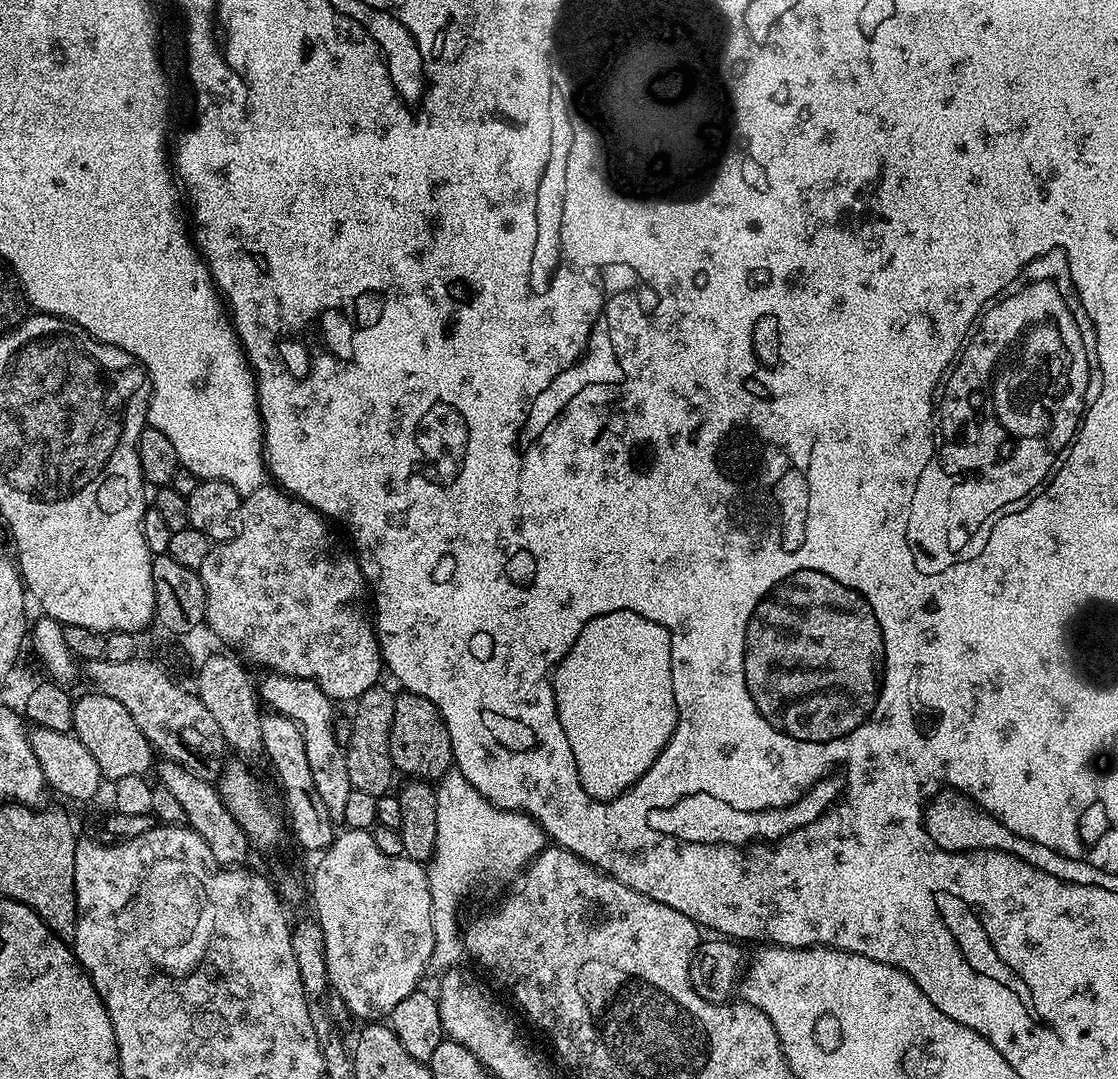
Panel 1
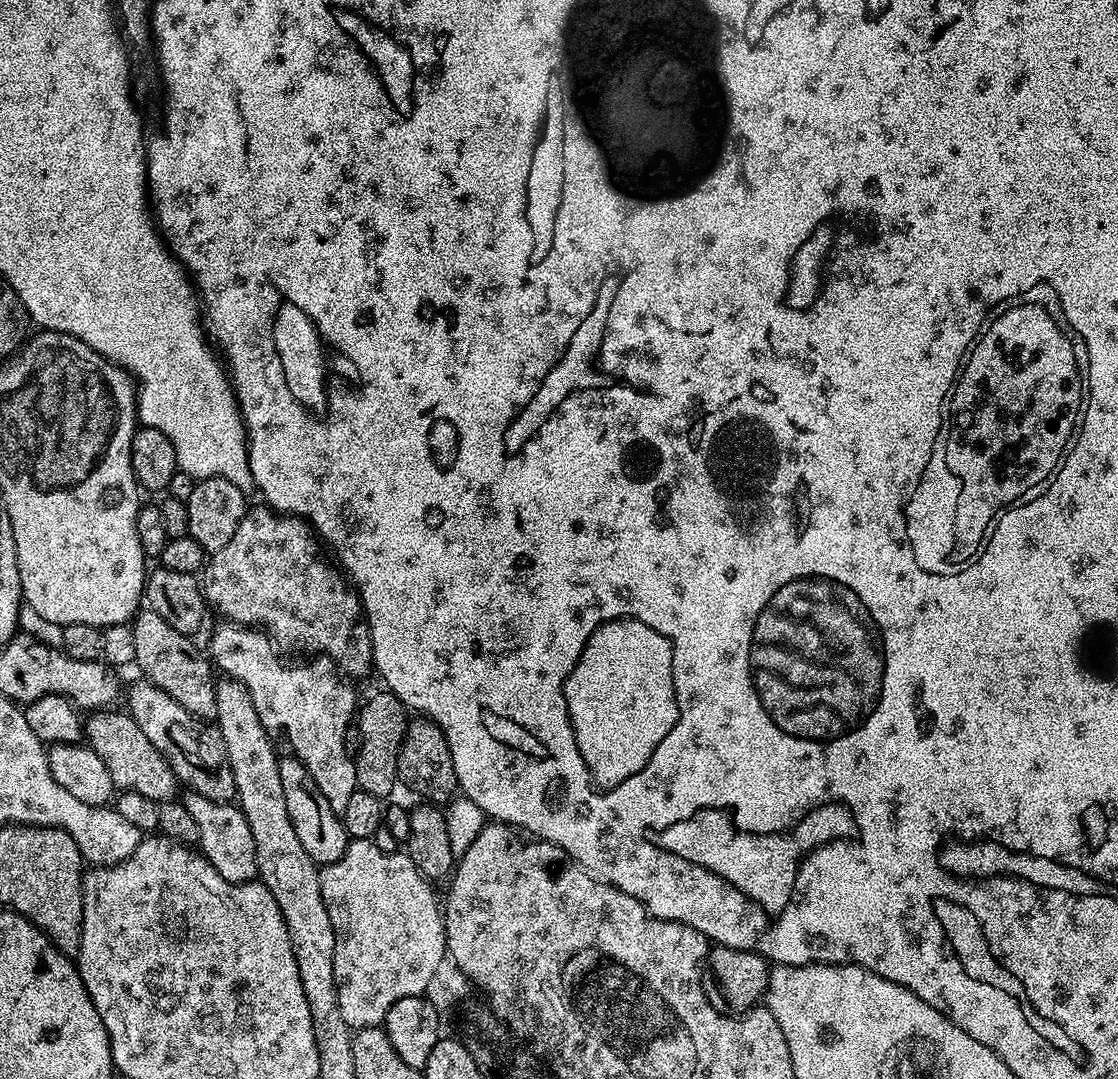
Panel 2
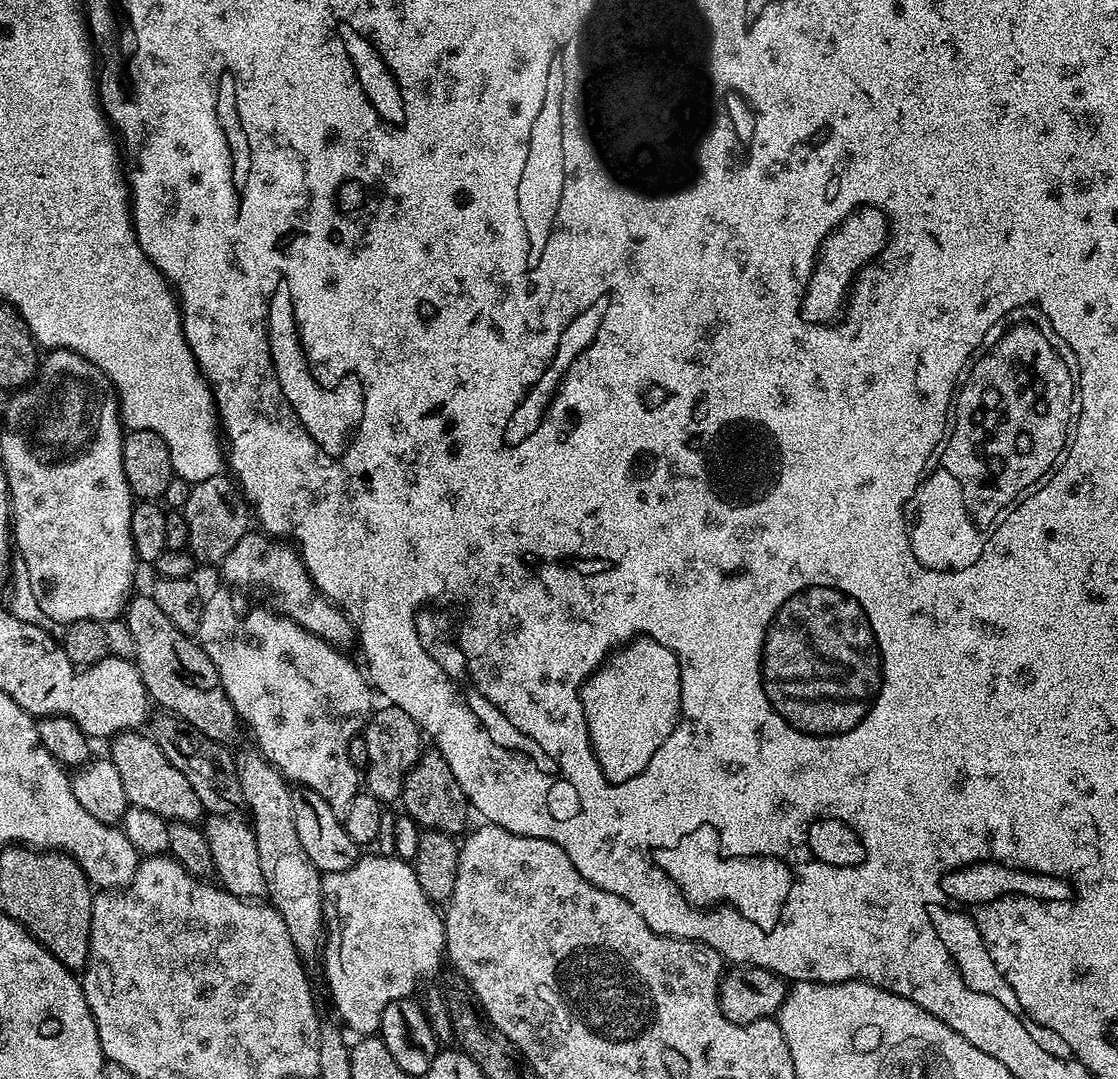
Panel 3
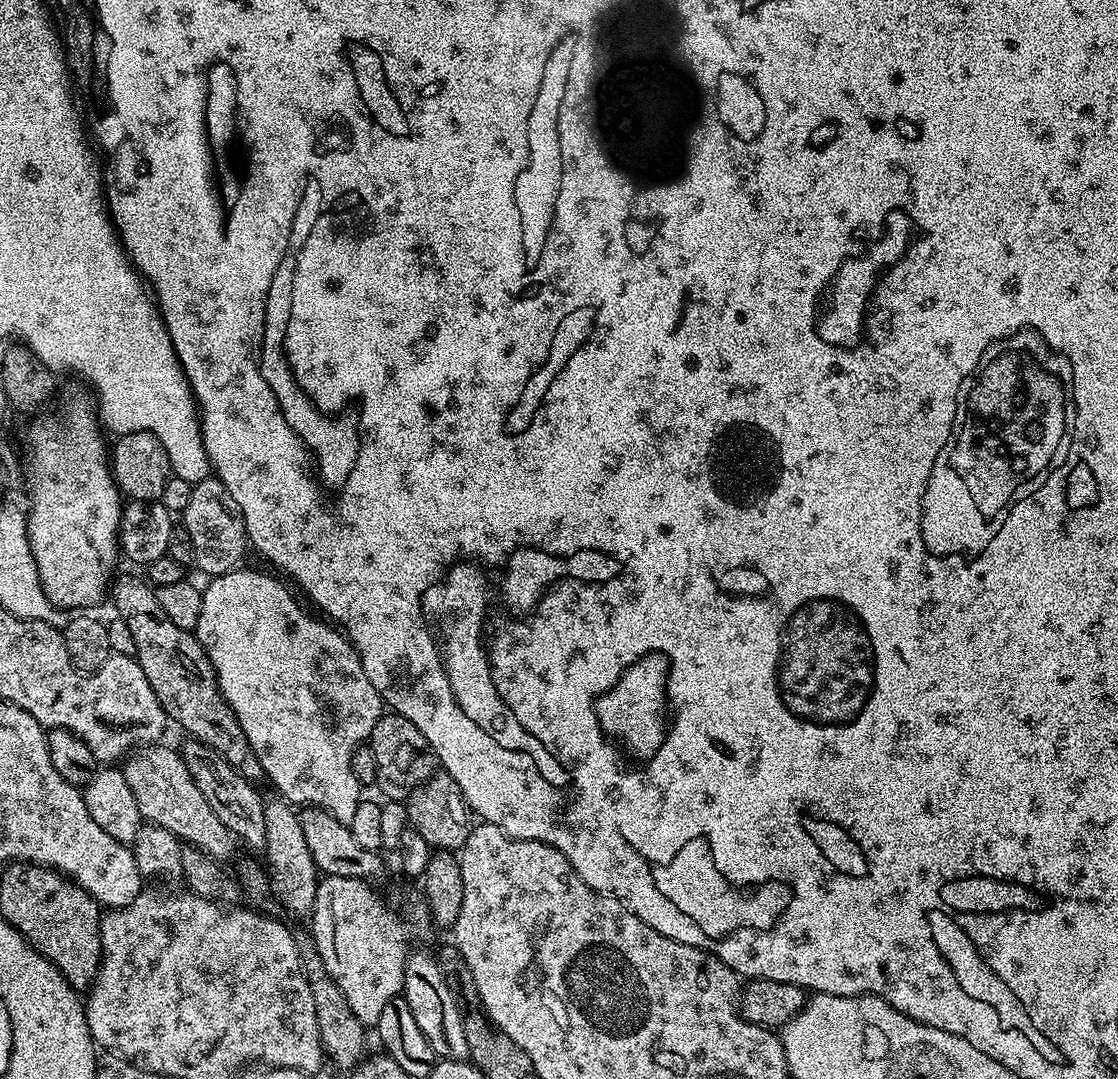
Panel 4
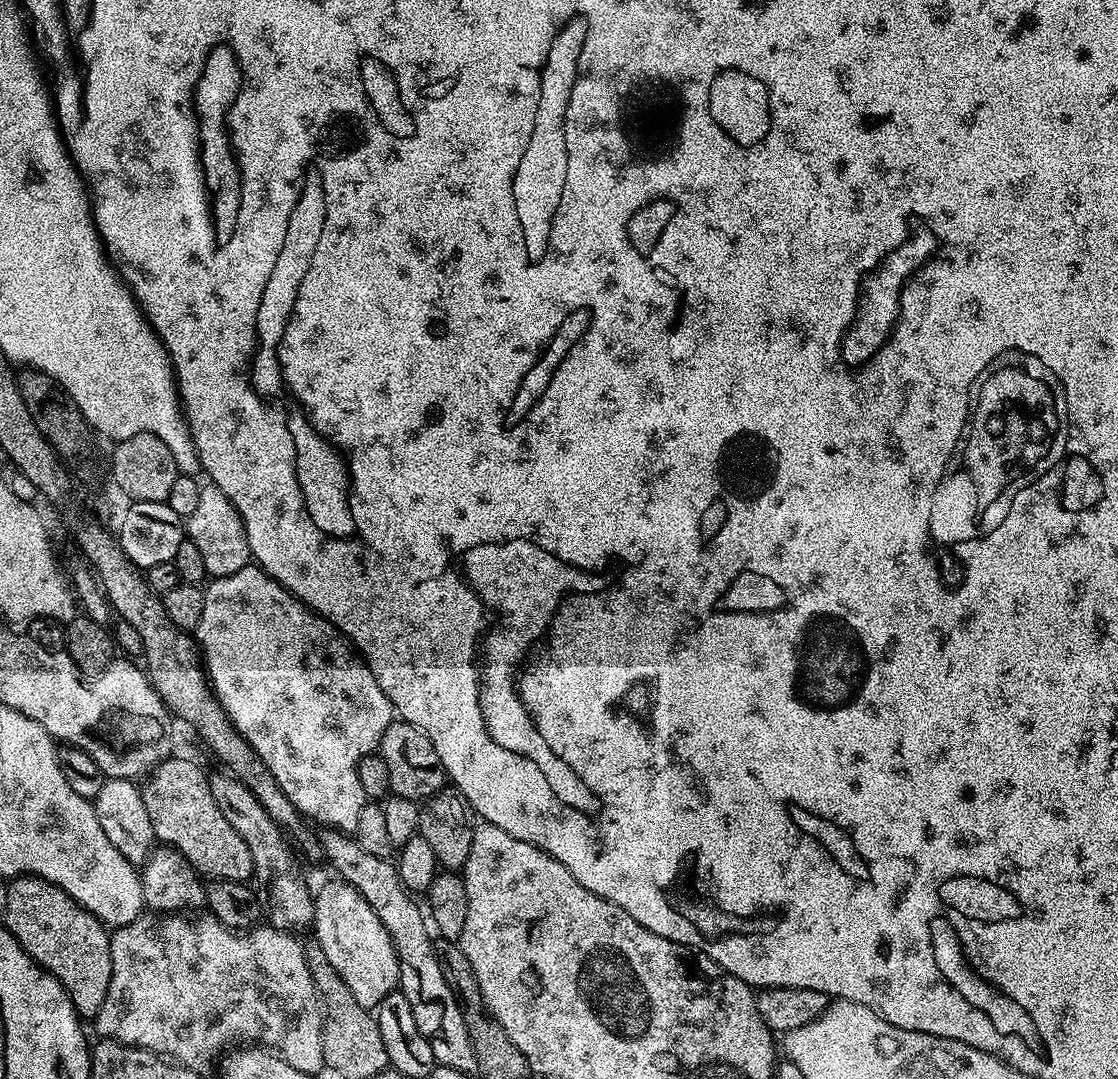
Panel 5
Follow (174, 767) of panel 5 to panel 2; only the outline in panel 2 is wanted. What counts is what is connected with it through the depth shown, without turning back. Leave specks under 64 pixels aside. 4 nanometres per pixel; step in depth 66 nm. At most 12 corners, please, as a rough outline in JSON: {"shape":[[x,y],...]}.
{"shape":[[127,711],[87,717],[87,747],[117,789],[176,796],[172,768]]}

